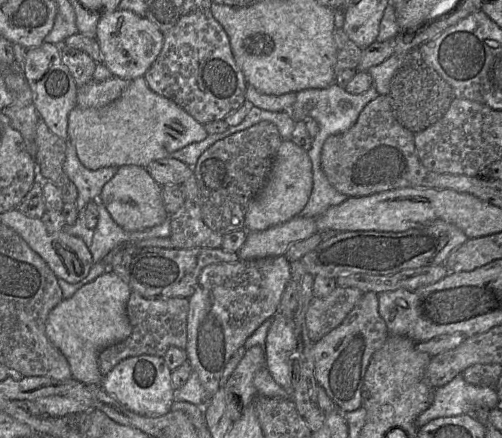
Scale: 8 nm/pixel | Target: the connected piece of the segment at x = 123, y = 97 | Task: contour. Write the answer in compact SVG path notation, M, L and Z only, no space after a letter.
M144 77L131 80L117 99L103 107L72 109L67 132L80 162L89 170L124 165L146 168L150 162L170 157L172 152L208 136L203 124L172 100L152 91Z

